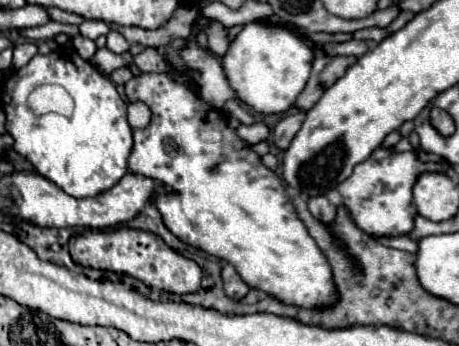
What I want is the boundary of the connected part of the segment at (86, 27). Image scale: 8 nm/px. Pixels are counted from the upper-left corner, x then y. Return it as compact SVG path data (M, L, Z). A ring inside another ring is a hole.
M84 21L80 25L80 33L88 39L98 39L100 35L108 35L110 33L110 25L104 21Z

